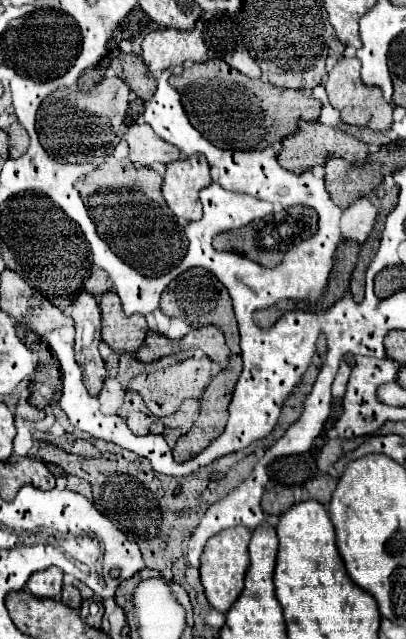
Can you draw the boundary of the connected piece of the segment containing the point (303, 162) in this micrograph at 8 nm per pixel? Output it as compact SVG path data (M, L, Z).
M299 120L299 128L293 132L293 136L285 136L281 140L281 146L283 148L281 148L279 156L277 156L277 162L285 170L291 170L291 172L297 172L297 174L309 170L315 164L323 166L329 156L345 158L347 162L363 162L367 158L367 152L369 152L365 142L349 136L347 132L331 128L331 126L325 126L321 122L307 122L307 120Z

